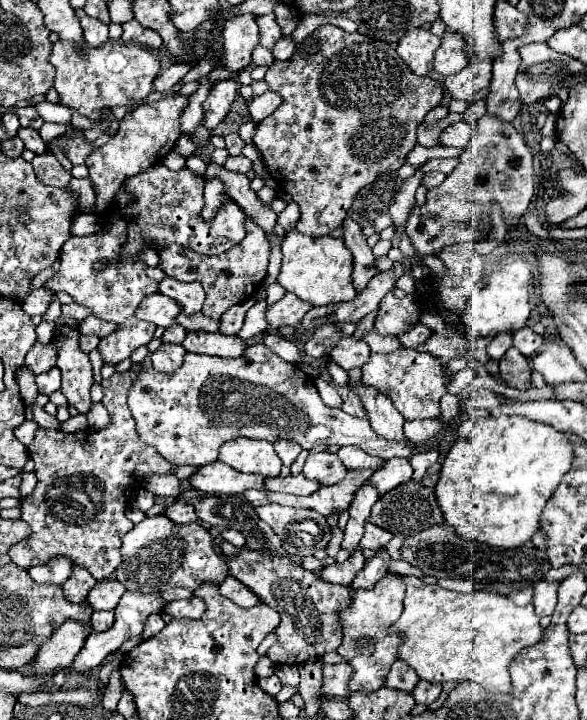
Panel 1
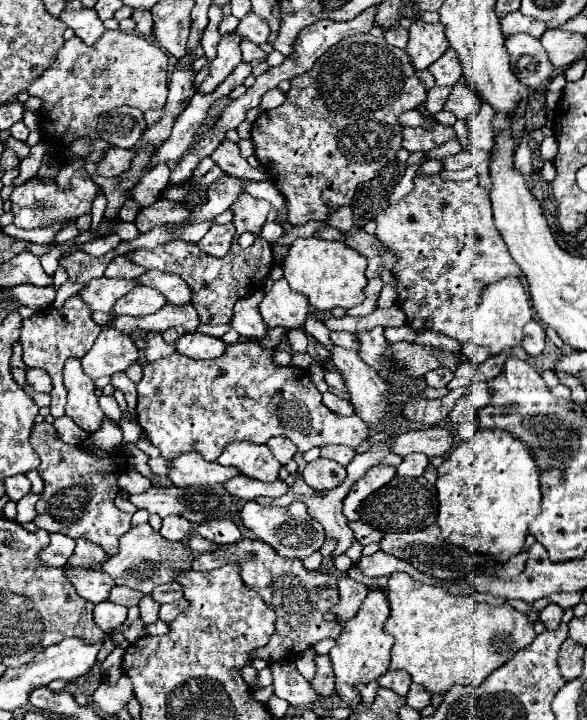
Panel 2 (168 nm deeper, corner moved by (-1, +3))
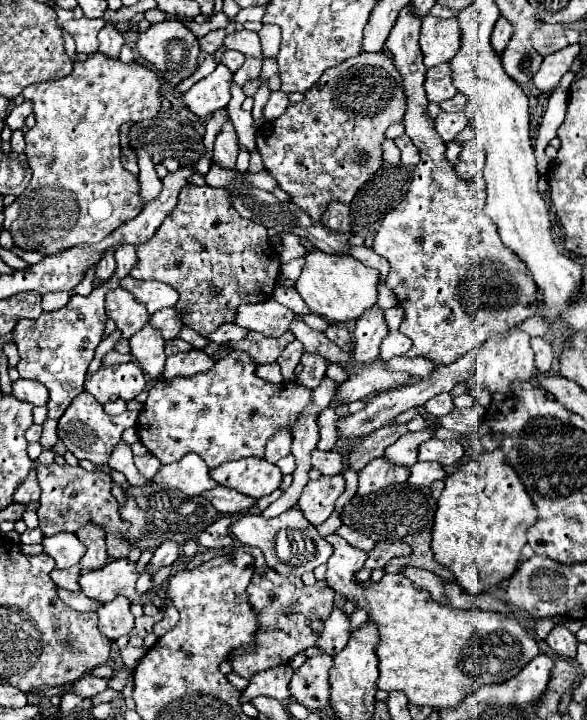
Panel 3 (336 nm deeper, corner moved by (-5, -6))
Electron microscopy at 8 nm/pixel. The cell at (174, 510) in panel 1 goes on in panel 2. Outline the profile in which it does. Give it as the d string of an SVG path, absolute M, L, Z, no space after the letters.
M169 515L167 519L163 519L163 527L161 527L161 535L165 539L171 541L183 541L187 539L191 531L191 523L187 523L187 519L179 517L179 515Z

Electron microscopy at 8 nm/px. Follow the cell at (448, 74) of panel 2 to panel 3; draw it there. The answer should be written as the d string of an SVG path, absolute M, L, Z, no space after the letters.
M439 64L427 70L425 92L427 92L427 100L435 104L441 104L443 100L449 100L451 96L457 94L451 82L451 68L447 64Z

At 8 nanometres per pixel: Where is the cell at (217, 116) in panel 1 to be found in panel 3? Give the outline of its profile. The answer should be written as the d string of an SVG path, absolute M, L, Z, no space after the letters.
M247 56L245 62L243 62L243 66L233 74L233 76L235 76L235 82L237 82L239 86L243 86L247 80L257 78L259 72L261 72L261 64L263 64L261 58L249 58L249 56Z

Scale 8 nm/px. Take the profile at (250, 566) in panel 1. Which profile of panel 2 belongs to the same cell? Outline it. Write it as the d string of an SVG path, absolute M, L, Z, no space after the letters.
M241 539L233 545L223 545L217 551L203 553L195 559L193 569L209 571L227 563L239 563L243 583L249 589L255 589L263 597L263 601L277 613L275 633L265 647L253 651L253 659L261 657L269 663L291 661L295 655L311 649L323 639L337 639L337 635L343 631L343 625L339 621L325 619L327 611L331 611L331 607L339 603L339 587L335 575L309 571L303 567L301 559L283 559L281 555L275 555L275 549L269 543L263 543L259 539Z

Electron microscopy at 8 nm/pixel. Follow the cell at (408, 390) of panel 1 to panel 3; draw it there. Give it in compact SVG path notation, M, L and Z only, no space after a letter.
M373 306L367 310L355 326L355 360L357 362L375 362L379 360L379 344L387 336L389 328L383 318L383 310Z

